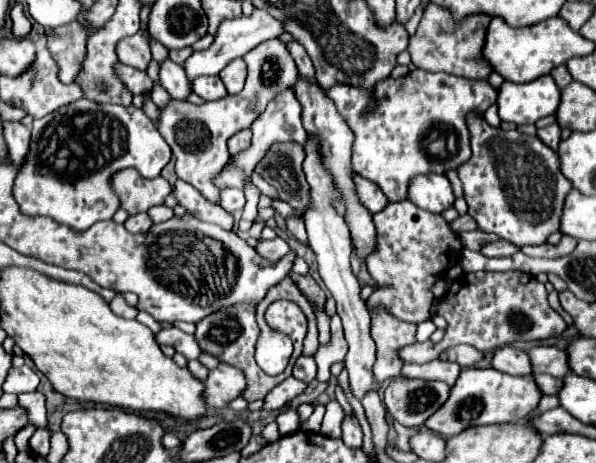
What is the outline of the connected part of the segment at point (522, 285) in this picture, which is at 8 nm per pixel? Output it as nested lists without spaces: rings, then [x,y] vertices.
[[[474,272],[464,274],[452,282],[438,314],[446,318],[448,328],[442,342],[420,342],[400,350],[404,362],[426,364],[458,344],[470,344],[480,352],[494,352],[510,342],[534,342],[548,340],[562,334],[568,326],[560,314],[556,314],[548,304],[548,292],[542,282],[526,272]]]

